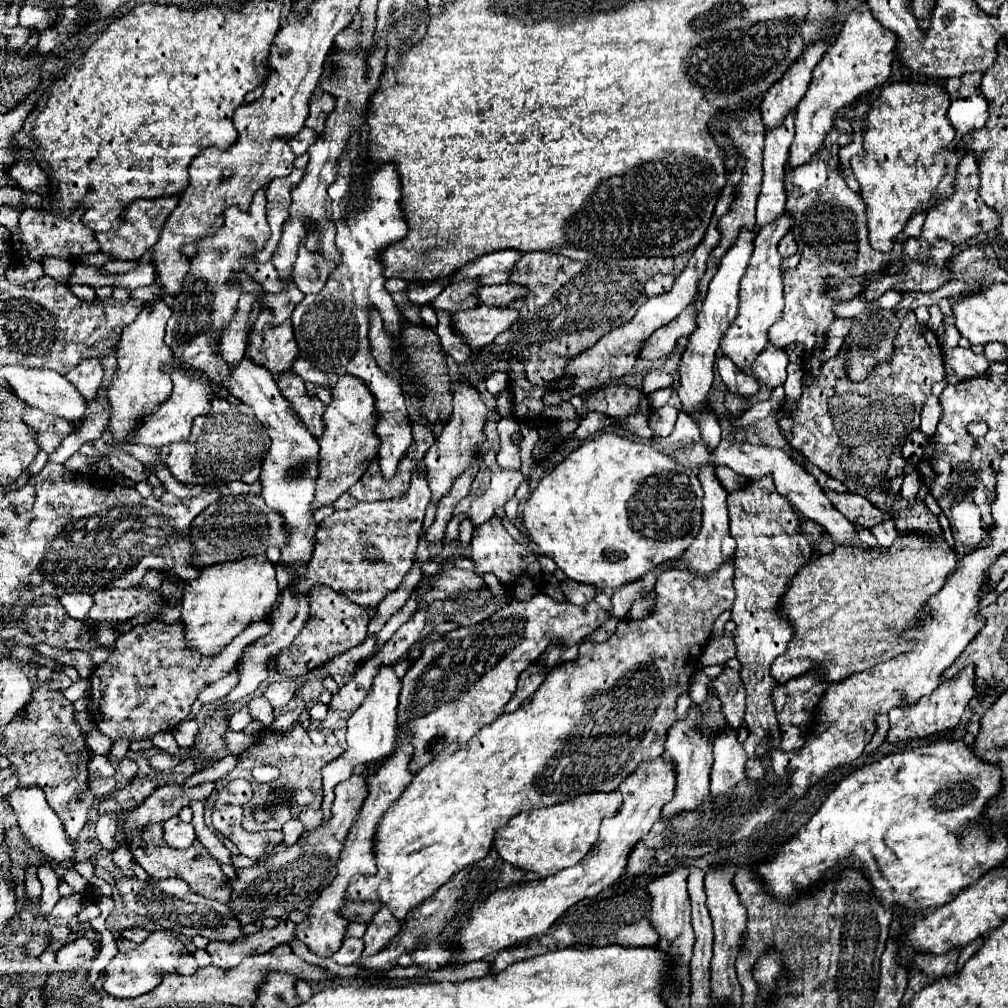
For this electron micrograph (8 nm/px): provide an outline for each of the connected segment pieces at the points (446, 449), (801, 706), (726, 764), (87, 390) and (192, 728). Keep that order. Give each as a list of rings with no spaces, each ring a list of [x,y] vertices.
[[[464,383],[454,385],[454,409],[452,409],[452,419],[444,427],[442,435],[436,439],[436,443],[428,449],[428,455],[424,457],[424,465],[428,471],[428,481],[430,481],[430,491],[432,491],[432,501],[438,503],[452,487],[454,479],[472,465],[474,461],[474,449],[480,447],[480,443],[486,439],[484,437],[484,421],[486,421],[486,405],[476,389],[466,387]]]
[[[812,671],[810,675],[802,675],[798,679],[790,679],[786,685],[776,685],[772,691],[772,703],[776,709],[778,729],[780,729],[780,751],[796,751],[804,745],[804,731],[808,731],[808,723],[812,721],[812,711],[816,711],[816,703],[820,701],[820,695],[828,689],[828,683],[820,679],[818,671]]]
[[[728,723],[718,729],[714,739],[714,767],[712,767],[712,793],[730,793],[730,789],[746,777],[746,753],[738,743],[738,733]]]
[[[84,359],[76,369],[72,369],[66,375],[66,379],[80,391],[80,395],[86,401],[92,401],[96,397],[102,377],[104,377],[104,369],[100,359]]]
[[[186,719],[184,723],[180,723],[180,725],[172,731],[178,747],[184,747],[184,749],[192,747],[192,743],[194,743],[194,739],[196,739],[196,733],[198,733],[198,725],[196,725],[194,719]]]

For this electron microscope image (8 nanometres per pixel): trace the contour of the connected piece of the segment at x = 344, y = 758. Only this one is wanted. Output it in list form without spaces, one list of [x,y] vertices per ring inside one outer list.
[[[382,665],[372,681],[372,687],[364,699],[364,703],[354,709],[350,713],[348,719],[348,733],[346,733],[346,741],[348,741],[348,749],[330,765],[326,765],[322,769],[322,783],[324,783],[324,799],[322,799],[322,811],[324,811],[324,821],[328,821],[332,817],[330,807],[334,801],[334,787],[340,781],[346,781],[352,775],[352,769],[356,765],[366,765],[366,763],[376,763],[386,759],[394,749],[394,737],[396,737],[396,707],[398,707],[398,695],[400,695],[400,679],[394,673],[392,665]]]

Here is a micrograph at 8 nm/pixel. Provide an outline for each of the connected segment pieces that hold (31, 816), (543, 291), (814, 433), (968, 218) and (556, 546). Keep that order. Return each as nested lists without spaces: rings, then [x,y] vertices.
[[[32,787],[32,789],[16,789],[14,793],[10,793],[10,799],[8,801],[10,801],[10,805],[14,807],[14,811],[18,815],[18,827],[22,831],[24,841],[36,853],[40,853],[42,859],[50,867],[58,867],[58,865],[68,863],[68,861],[76,861],[74,849],[72,849],[72,845],[68,843],[68,839],[64,835],[64,825],[60,823],[60,819],[56,817],[56,813],[48,807],[48,803],[44,799],[44,793],[38,787]]]
[[[524,253],[524,255],[520,257],[520,261],[516,263],[516,267],[510,271],[510,279],[508,279],[508,283],[522,285],[522,287],[528,289],[528,293],[526,293],[524,297],[518,297],[516,301],[512,301],[510,305],[506,305],[506,307],[512,307],[512,309],[518,311],[516,323],[514,323],[512,327],[508,327],[508,331],[500,333],[500,335],[494,339],[492,345],[486,345],[486,347],[482,347],[482,349],[472,349],[470,355],[468,355],[468,351],[462,351],[462,363],[456,363],[456,361],[444,351],[446,363],[448,363],[448,375],[450,375],[450,377],[468,375],[468,373],[472,373],[472,375],[488,375],[488,371],[504,371],[504,373],[510,373],[510,369],[508,369],[508,359],[520,357],[520,359],[524,361],[524,375],[526,375],[526,379],[528,379],[532,385],[548,385],[548,383],[560,379],[560,371],[564,371],[564,363],[568,363],[568,359],[580,355],[580,351],[586,351],[588,347],[592,347],[592,345],[594,345],[600,337],[604,337],[608,331],[612,331],[612,329],[616,329],[616,327],[628,323],[628,321],[634,317],[636,309],[646,301],[644,283],[648,281],[648,277],[652,277],[652,275],[656,275],[656,273],[672,273],[672,269],[674,269],[674,259],[672,259],[672,257],[632,257],[632,259],[604,259],[604,261],[600,261],[600,263],[576,263],[576,261],[572,261],[572,259],[568,259],[568,257],[564,257],[564,255]]]
[[[900,311],[900,331],[896,335],[896,351],[884,367],[876,367],[872,375],[858,385],[848,385],[844,379],[844,359],[848,351],[840,351],[836,357],[832,357],[828,363],[824,363],[820,375],[806,387],[802,387],[802,395],[796,403],[790,407],[780,405],[776,409],[776,421],[784,415],[784,411],[790,413],[792,429],[786,435],[786,441],[792,449],[800,451],[812,465],[820,467],[830,477],[842,481],[852,493],[858,493],[866,497],[874,507],[880,507],[882,511],[890,513],[890,519],[896,525],[898,533],[928,533],[930,537],[940,537],[940,525],[938,519],[928,511],[926,503],[920,497],[914,499],[902,499],[900,495],[890,497],[884,491],[884,481],[896,477],[902,473],[906,461],[902,459],[900,451],[906,441],[906,437],[920,427],[920,411],[926,401],[926,397],[932,391],[932,385],[946,377],[944,373],[944,361],[942,361],[942,349],[938,343],[938,337],[934,331],[930,331],[926,325],[920,325],[916,321],[916,315],[910,311]]]
[[[964,155],[962,161],[958,163],[956,169],[956,193],[950,199],[944,199],[944,203],[938,203],[936,207],[930,207],[926,213],[926,223],[920,239],[910,239],[904,245],[904,251],[910,259],[920,259],[926,261],[930,257],[930,245],[936,243],[940,237],[950,241],[952,245],[962,245],[970,237],[978,233],[988,233],[996,229],[996,211],[988,211],[984,203],[978,199],[978,171],[976,171],[976,161],[972,155]]]
[[[602,433],[602,435],[594,437],[592,441],[584,443],[580,449],[572,451],[554,471],[550,471],[538,483],[538,487],[530,493],[528,501],[522,507],[522,521],[524,521],[524,527],[528,531],[530,541],[534,541],[540,547],[540,553],[544,553],[546,557],[552,557],[554,563],[558,565],[558,569],[562,569],[568,579],[572,579],[576,583],[594,585],[596,589],[618,589],[618,587],[622,587],[626,583],[642,579],[650,569],[654,569],[654,567],[658,567],[658,565],[662,565],[666,561],[678,559],[688,549],[688,545],[692,543],[692,539],[700,531],[702,497],[704,497],[704,493],[702,493],[702,487],[700,487],[700,481],[698,481],[696,473],[686,471],[678,463],[672,463],[672,459],[668,459],[668,455],[660,453],[650,443],[634,443],[634,441],[624,439],[624,437],[616,435],[616,433]]]

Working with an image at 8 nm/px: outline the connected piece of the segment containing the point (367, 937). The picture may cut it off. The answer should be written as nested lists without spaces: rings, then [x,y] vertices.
[[[380,907],[378,913],[374,913],[372,921],[366,925],[366,933],[362,937],[364,941],[364,955],[374,955],[382,949],[388,947],[390,939],[400,931],[402,923],[396,923],[396,919],[392,919],[392,913],[388,911],[388,907]]]

